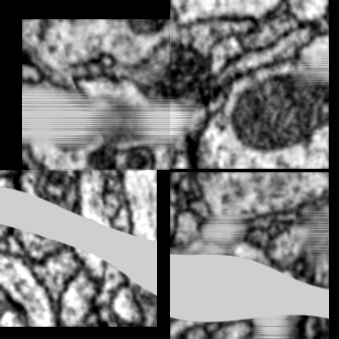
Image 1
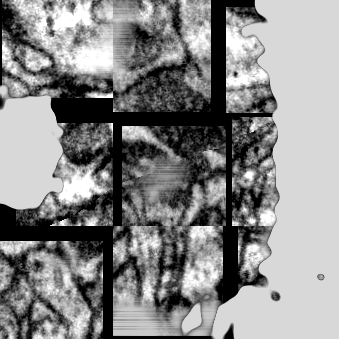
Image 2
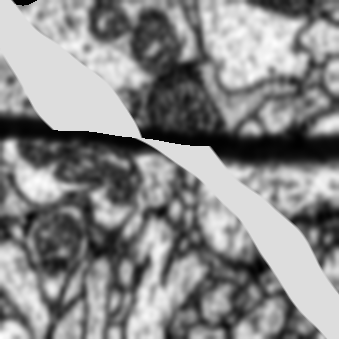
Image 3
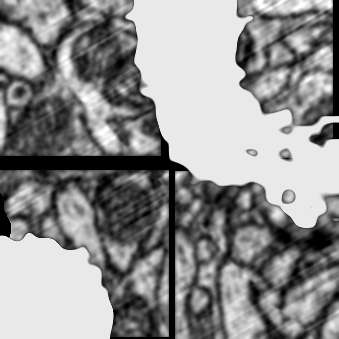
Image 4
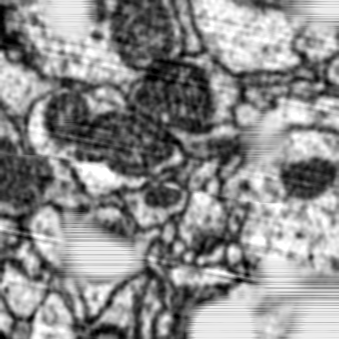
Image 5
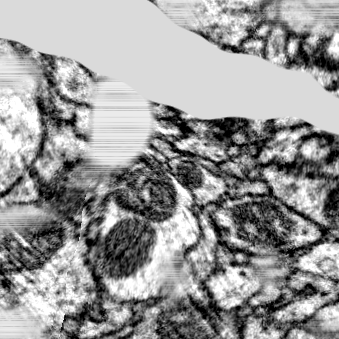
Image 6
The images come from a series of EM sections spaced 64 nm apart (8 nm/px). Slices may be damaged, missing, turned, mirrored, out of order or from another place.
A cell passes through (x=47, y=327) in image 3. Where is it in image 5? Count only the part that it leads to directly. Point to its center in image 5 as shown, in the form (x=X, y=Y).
(x=45, y=226)

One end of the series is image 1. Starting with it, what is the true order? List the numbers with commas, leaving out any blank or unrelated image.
1, 2, 3, 4, 5, 6

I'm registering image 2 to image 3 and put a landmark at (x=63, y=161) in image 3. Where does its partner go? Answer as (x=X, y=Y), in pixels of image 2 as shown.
(x=102, y=161)

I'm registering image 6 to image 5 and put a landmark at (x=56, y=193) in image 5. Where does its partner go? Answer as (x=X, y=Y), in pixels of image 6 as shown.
(x=203, y=280)

